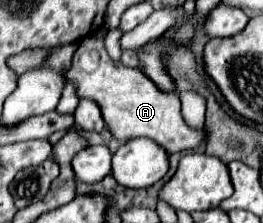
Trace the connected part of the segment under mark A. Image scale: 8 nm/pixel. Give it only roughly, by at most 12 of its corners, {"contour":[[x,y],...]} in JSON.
{"contour":[[107,29],[83,39],[67,71],[121,141],[149,137],[167,153],[199,147],[179,95],[113,63]]}

